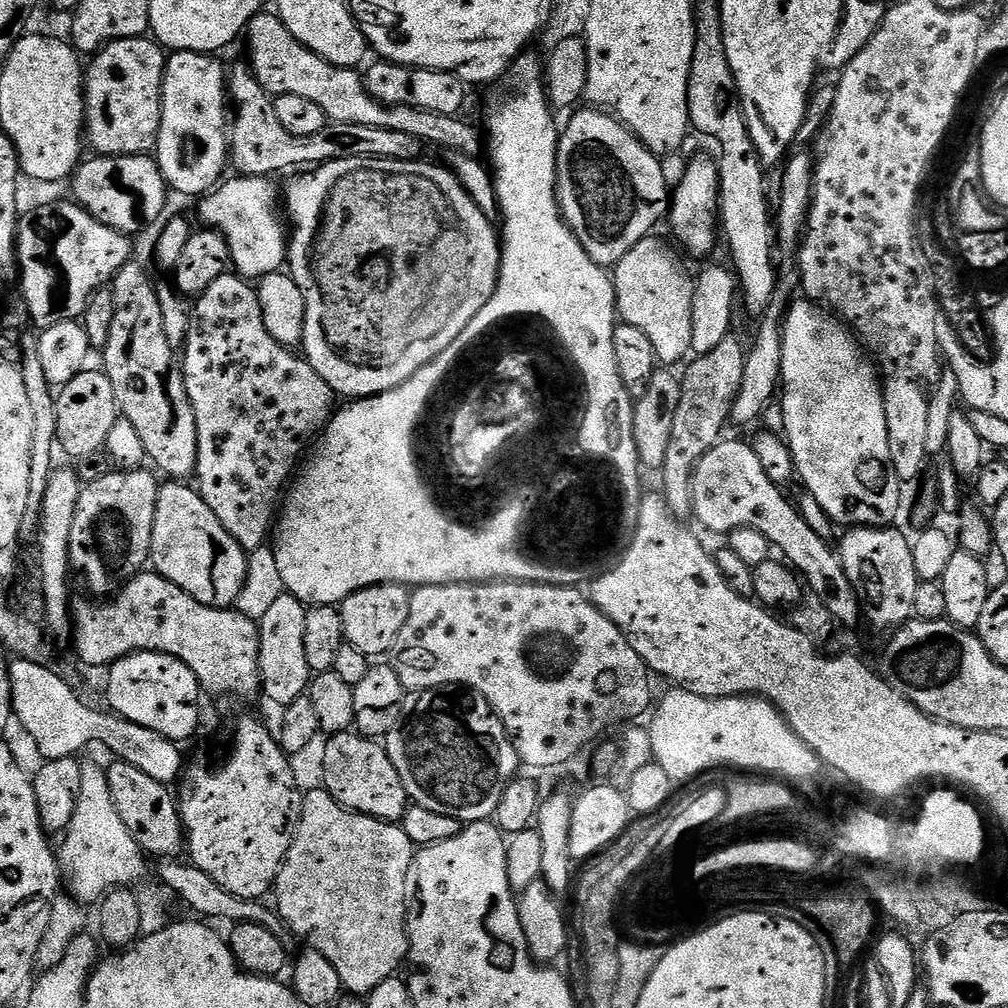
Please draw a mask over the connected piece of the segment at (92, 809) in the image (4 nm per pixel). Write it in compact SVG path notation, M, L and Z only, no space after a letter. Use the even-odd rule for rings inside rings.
M85 763L73 818L65 831L64 844L58 850L58 862L70 884L69 893L82 904L97 903L111 891L131 887L144 876L146 856L120 820L110 794L103 767Z

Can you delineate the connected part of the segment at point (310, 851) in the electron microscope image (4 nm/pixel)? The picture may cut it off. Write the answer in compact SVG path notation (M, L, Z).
M317 786L313 792L305 791L300 806L300 821L296 827L296 833L292 835L292 845L284 859L284 865L280 867L280 873L276 876L274 885L274 897L276 896L275 911L281 920L284 921L287 931L301 936L307 947L314 952L321 952L338 970L338 978L345 989L348 988L357 997L367 997L379 984L393 979L396 972L408 958L408 905L410 903L410 873L412 870L412 858L414 846L410 838L406 838L403 827L399 823L388 823L384 820L376 820L372 816L364 816L362 813L353 812L338 803L328 791Z

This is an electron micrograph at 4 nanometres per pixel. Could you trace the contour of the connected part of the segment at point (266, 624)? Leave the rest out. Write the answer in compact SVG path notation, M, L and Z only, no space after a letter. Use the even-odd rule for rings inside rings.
M283 594L275 599L270 610L258 621L260 630L260 688L274 703L287 706L307 693L314 675L306 662L306 614L308 608L298 597Z

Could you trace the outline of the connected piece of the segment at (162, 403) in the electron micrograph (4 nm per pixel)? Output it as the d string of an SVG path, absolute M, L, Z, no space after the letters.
M129 262L110 282L113 294L114 320L110 325L109 340L102 349L104 365L102 371L108 377L114 390L116 407L119 415L134 426L138 438L142 440L145 457L156 463L157 473L165 472L165 477L176 482L184 482L196 471L196 455L198 454L198 430L194 422L194 410L190 398L184 389L184 378L179 371L172 369L174 351L166 342L162 328L162 308L156 297L153 282L148 281L144 268L137 262Z

